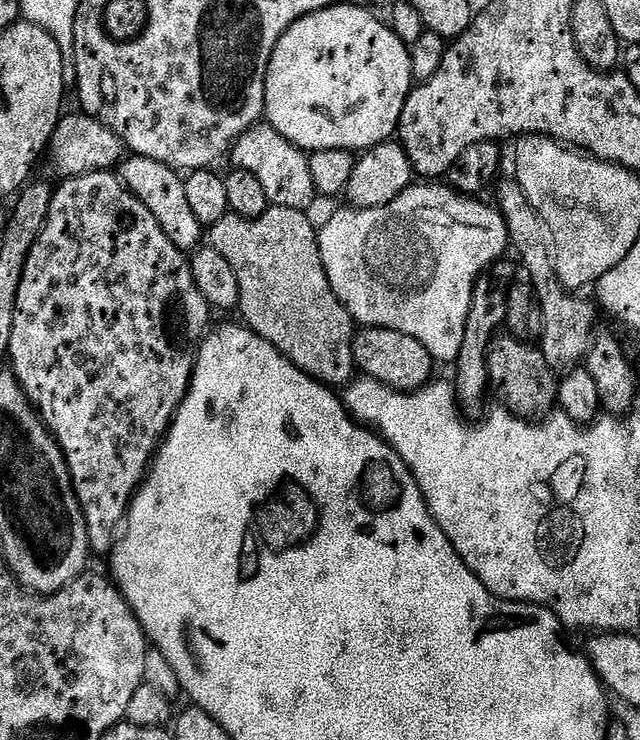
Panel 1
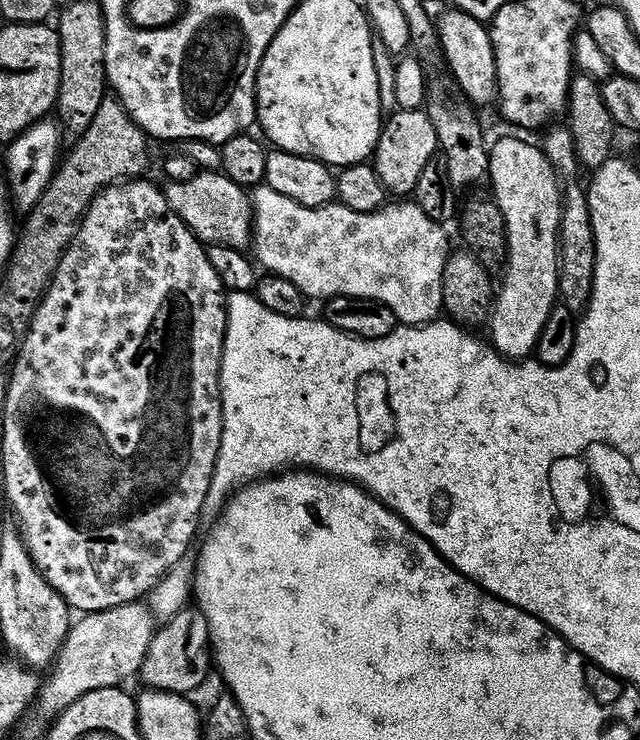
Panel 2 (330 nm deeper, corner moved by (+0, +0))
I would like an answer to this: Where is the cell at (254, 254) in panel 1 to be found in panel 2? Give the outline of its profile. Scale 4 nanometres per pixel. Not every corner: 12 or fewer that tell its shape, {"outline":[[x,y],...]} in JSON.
{"outline":[[220,172],[168,184],[168,205],[196,239],[243,249],[249,195]]}

